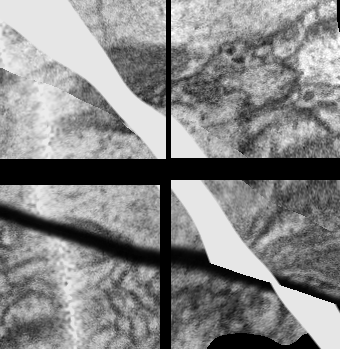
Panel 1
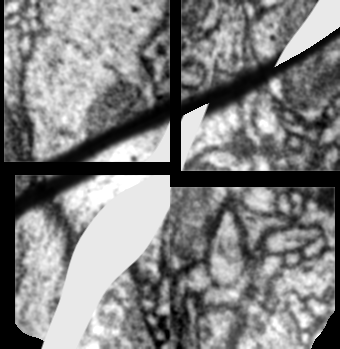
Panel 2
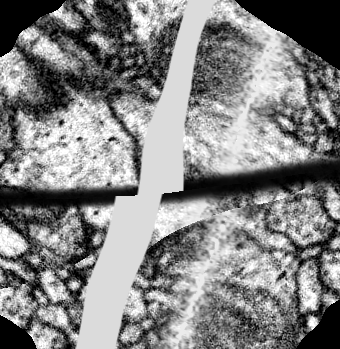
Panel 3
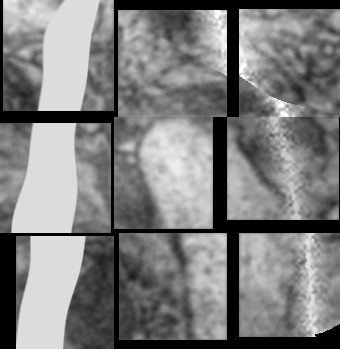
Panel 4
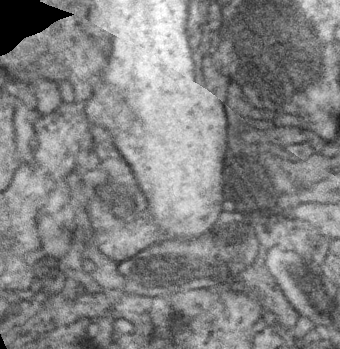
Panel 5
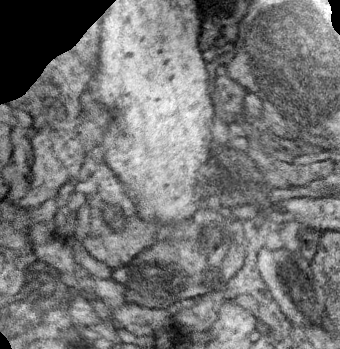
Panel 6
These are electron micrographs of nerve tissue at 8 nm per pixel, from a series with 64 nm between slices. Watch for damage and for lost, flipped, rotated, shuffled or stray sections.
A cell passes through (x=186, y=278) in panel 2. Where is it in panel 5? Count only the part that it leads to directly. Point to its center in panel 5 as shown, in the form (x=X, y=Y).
(x=59, y=197)

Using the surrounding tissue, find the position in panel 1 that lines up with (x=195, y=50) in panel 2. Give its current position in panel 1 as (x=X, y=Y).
(x=250, y=59)

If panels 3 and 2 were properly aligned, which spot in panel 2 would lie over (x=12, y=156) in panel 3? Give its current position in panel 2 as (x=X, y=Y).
(x=135, y=280)

